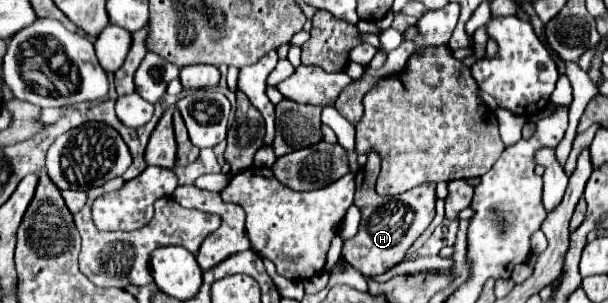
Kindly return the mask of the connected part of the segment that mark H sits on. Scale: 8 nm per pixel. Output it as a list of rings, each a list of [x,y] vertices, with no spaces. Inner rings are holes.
[[[376,153],[367,155],[367,162],[357,174],[355,206],[361,210],[359,230],[353,238],[343,242],[343,258],[365,276],[385,274],[389,268],[399,264],[411,244],[423,234],[423,230],[435,218],[435,184],[425,184],[421,190],[411,190],[401,196],[379,196],[375,192],[375,180],[379,174],[381,159]]]

